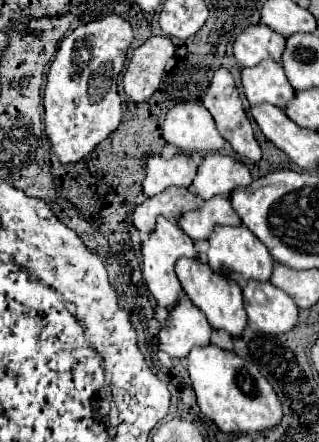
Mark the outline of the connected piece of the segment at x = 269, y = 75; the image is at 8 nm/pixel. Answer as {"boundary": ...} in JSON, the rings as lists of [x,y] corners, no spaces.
{"boundary":[[[260,61],[260,65],[242,69],[240,77],[244,95],[252,105],[272,103],[284,107],[294,97],[294,89],[278,61]]]}

